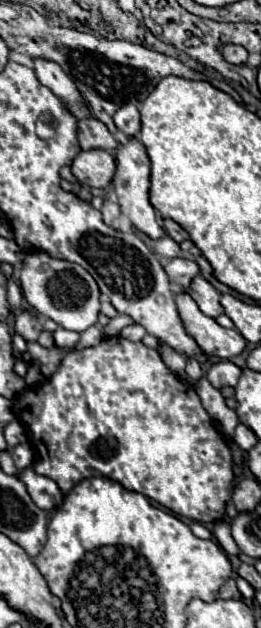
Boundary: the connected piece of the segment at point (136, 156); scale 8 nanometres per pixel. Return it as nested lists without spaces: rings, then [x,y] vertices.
[[[130,138],[126,144],[120,144],[116,148],[114,156],[116,156],[116,172],[114,172],[114,178],[112,178],[112,188],[114,188],[116,196],[118,196],[122,212],[130,218],[130,222],[138,230],[142,230],[150,238],[162,238],[164,230],[158,226],[154,208],[152,208],[152,204],[148,200],[148,190],[150,190],[150,158],[146,154],[146,148],[142,146],[140,140]]]

